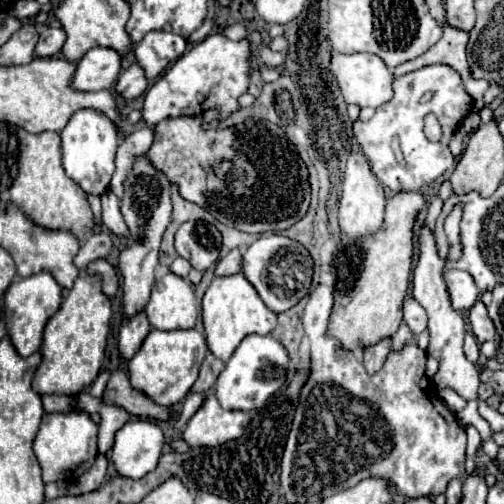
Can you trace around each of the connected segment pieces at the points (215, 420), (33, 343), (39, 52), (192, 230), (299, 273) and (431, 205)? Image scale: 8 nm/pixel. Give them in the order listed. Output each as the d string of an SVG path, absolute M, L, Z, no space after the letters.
M208 392L202 408L192 416L186 430L182 432L182 438L192 448L220 446L224 442L240 438L248 422L250 422L250 416L246 412L222 410L214 392Z
M40 272L40 274L28 276L28 278L18 278L10 284L10 288L4 296L4 318L6 318L8 336L12 338L12 344L16 346L20 356L30 356L40 350L44 326L58 312L58 308L62 304L60 290L62 288L48 272Z
M46 26L40 32L40 40L36 44L36 56L54 56L54 54L58 54L64 46L64 40L66 40L66 32L62 28Z
M184 222L176 232L176 252L200 272L218 262L220 246L222 236L218 228L208 222Z
M278 234L260 236L246 250L242 260L244 276L256 288L262 302L276 314L290 310L292 306L296 306L296 302L300 302L306 296L312 284L312 266L314 266L314 260L300 242L286 236L278 236Z
M438 196L433 197L428 203L426 224L433 233L435 231L436 219L442 212L443 204L443 200Z

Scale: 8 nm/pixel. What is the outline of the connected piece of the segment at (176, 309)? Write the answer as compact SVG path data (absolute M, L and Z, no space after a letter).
M168 272L154 284L150 302L144 310L148 314L148 322L156 330L194 328L198 318L194 288L188 280Z

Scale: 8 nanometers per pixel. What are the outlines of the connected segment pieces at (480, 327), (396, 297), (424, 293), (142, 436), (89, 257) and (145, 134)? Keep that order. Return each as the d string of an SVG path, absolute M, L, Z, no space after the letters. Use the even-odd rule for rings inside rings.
M478 300L472 308L470 308L470 324L472 324L472 332L478 340L478 344L496 338L496 328L494 322L488 318L486 306L482 300Z
M398 192L392 196L386 204L386 216L382 228L368 236L368 238L358 238L358 240L346 240L344 246L340 248L336 260L334 260L334 270L336 270L336 290L334 290L334 308L330 314L330 334L336 336L344 348L348 350L360 350L366 346L376 344L382 338L392 338L396 330L402 324L402 302L408 294L410 286L410 276L412 276L412 254L414 254L414 244L412 244L412 226L416 222L416 216L424 208L426 198L420 192Z
M424 226L422 234L420 234L420 260L418 260L418 266L414 270L414 298L428 312L428 330L430 330L428 352L440 362L440 370L432 378L432 382L434 382L436 388L452 388L462 398L472 400L478 398L480 372L472 362L464 360L462 344L464 344L466 328L464 328L464 320L462 320L460 312L456 312L450 306L450 298L448 298L442 268L444 268L444 260L440 260L440 256L438 256L434 234ZM442 378L444 378L444 382L442 382Z
M132 418L118 430L110 458L120 476L136 480L158 466L162 446L164 434L156 422Z
M94 232L92 236L86 238L86 242L82 244L80 252L74 258L74 264L80 268L80 272L84 272L84 268L98 258L108 258L108 254L112 252L112 238L106 232Z
M146 126L146 128L140 128L138 132L132 132L118 148L118 154L116 154L116 172L112 176L112 182L110 182L110 190L120 196L122 194L122 182L126 178L126 174L130 172L132 168L132 162L138 154L144 154L154 142L154 128Z

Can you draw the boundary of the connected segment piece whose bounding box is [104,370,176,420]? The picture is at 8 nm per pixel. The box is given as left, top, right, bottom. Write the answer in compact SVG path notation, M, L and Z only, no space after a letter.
M122 370L112 372L108 386L106 386L106 392L104 392L104 402L120 406L128 414L142 416L142 418L170 420L176 416L170 406L160 406L160 404L152 402L144 392L132 388L128 376Z

